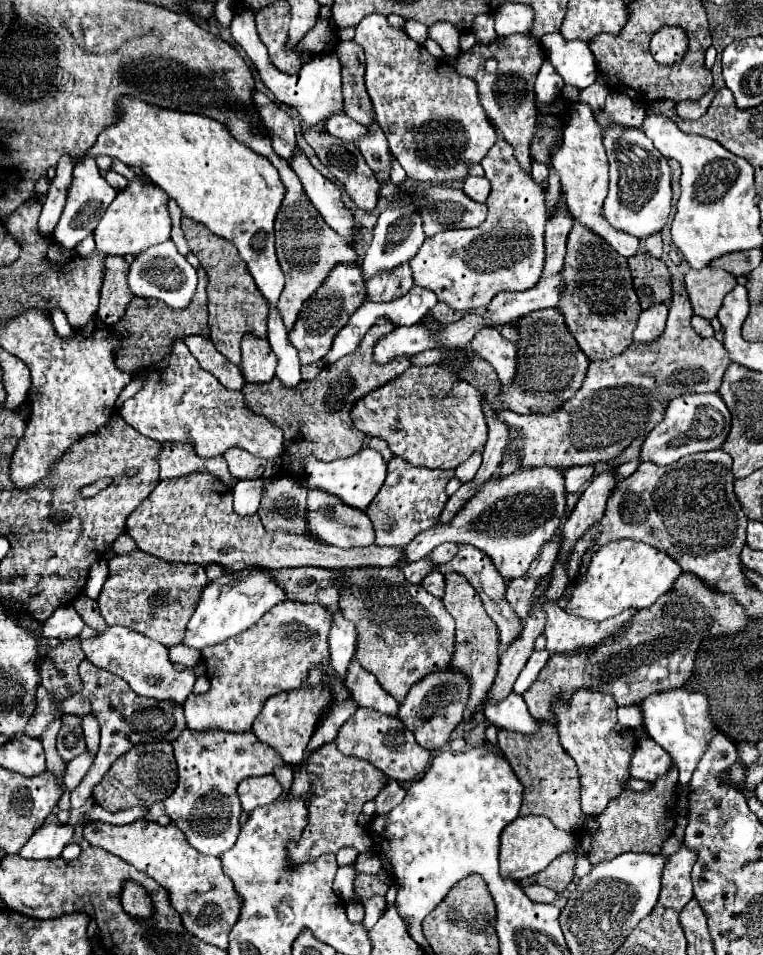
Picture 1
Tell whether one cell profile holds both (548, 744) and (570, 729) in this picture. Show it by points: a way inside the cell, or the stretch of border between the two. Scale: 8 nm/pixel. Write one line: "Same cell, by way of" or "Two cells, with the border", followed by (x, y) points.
Two cells, with the border (556, 727), (562, 746), (568, 751), (568, 754), (574, 759), (574, 762), (576, 762), (577, 764), (577, 771), (580, 779), (581, 809), (585, 815)

